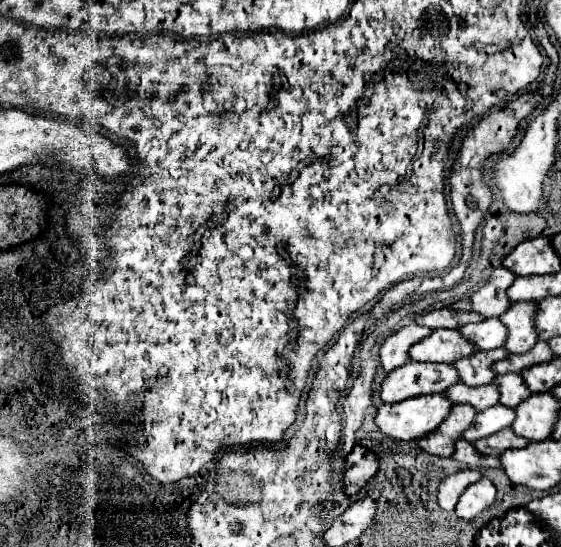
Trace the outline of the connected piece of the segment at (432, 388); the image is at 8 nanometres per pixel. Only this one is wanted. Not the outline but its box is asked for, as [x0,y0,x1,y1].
[380,363,460,403]

